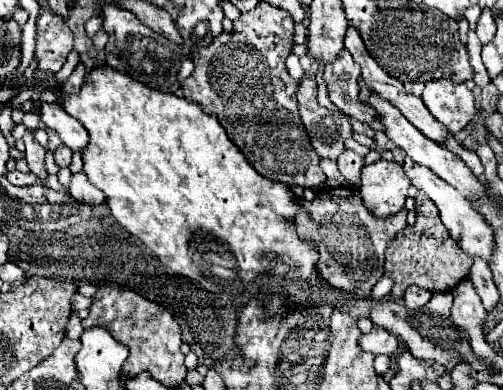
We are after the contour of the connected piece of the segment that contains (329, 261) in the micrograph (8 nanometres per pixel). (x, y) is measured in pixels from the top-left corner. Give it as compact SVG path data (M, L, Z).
M336 187L328 191L316 191L312 201L296 197L302 211L294 215L294 225L302 239L310 239L318 245L318 273L332 287L352 293L360 299L370 299L372 287L384 275L384 251L398 231L406 227L406 209L390 219L378 219L366 211L358 189Z

